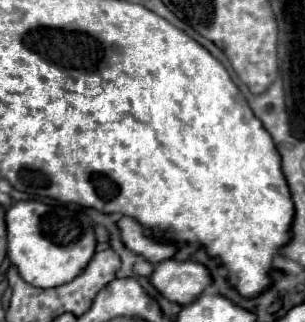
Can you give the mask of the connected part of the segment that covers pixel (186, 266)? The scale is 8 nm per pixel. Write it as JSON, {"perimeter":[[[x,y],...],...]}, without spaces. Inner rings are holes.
{"perimeter":[[[165,259],[161,261],[153,275],[151,283],[169,299],[179,305],[189,305],[197,301],[197,297],[213,285],[213,277],[209,269],[193,259],[177,261]]]}

